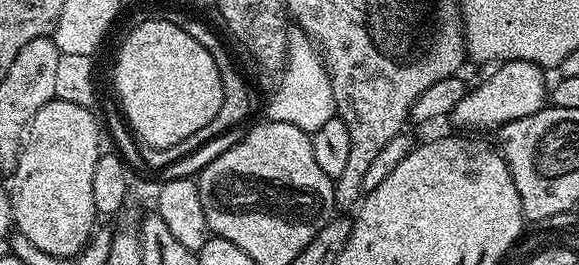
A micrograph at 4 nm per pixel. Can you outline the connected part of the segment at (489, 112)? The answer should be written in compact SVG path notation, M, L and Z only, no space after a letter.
M507 60L503 61L497 68L499 68L496 72L492 73L484 82L480 83L476 88L471 87L465 94L464 98L460 100L456 104L456 106L453 107L452 111L450 111L449 115L449 121L453 122L453 124L458 127L455 129L458 130L471 130L474 132L477 132L476 130L480 130L482 128L501 128L503 125L507 124L510 121L516 121L519 120L520 118L524 117L530 117L532 114L536 113L539 111L539 109L545 107L545 104L547 103L548 100L548 80L546 84L546 80L544 76L546 76L545 71L539 67L538 64L536 63L530 63L530 62L524 62L523 60Z

